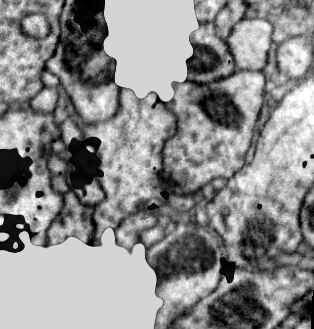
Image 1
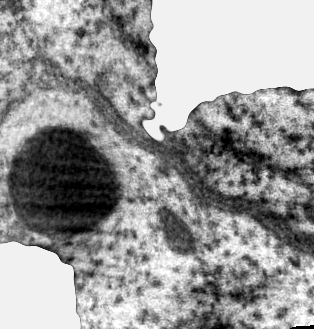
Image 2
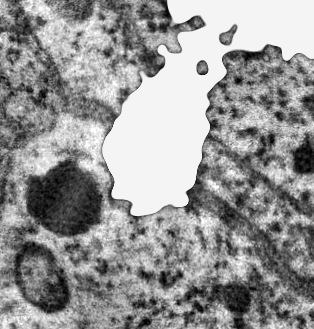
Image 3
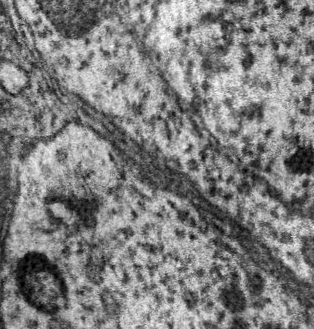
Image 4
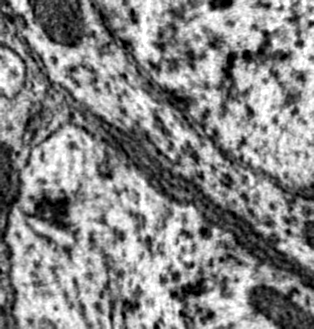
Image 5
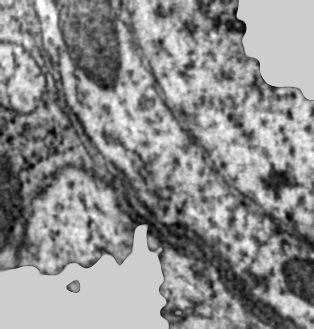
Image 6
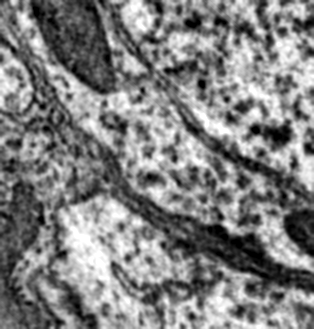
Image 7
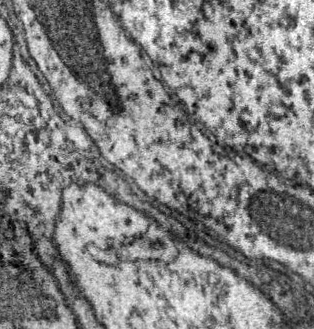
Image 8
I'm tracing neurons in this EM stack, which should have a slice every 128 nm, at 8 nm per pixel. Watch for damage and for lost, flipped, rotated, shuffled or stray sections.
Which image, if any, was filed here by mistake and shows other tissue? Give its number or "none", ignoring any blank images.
1

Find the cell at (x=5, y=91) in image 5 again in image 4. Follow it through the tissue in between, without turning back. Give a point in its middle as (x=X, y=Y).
(x=11, y=76)

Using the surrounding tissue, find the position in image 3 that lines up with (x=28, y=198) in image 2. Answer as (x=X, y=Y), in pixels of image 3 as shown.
(x=33, y=197)

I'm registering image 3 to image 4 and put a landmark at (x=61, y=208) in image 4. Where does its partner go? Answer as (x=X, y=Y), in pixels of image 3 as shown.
(x=53, y=207)

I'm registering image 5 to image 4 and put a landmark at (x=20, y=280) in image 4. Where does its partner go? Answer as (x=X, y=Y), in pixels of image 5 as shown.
(x=24, y=287)

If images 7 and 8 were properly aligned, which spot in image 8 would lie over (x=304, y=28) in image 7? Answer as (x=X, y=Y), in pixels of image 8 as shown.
(x=298, y=13)

